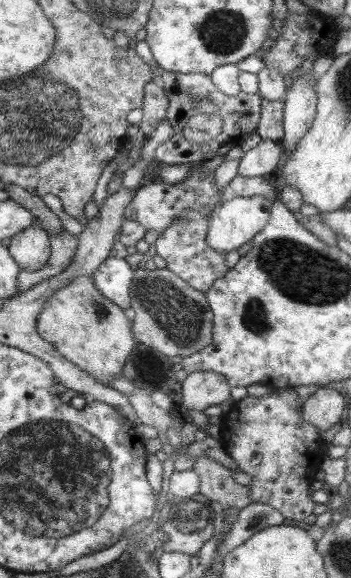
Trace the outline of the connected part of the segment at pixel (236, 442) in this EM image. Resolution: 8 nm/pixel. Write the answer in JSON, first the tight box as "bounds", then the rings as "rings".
{"bounds":[220,388,321,521],"rings":[[[279,388],[275,392],[268,392],[259,397],[244,396],[233,402],[231,408],[222,416],[220,439],[225,453],[233,459],[235,465],[251,477],[249,487],[250,504],[269,505],[284,519],[301,521],[311,515],[313,501],[307,495],[309,483],[313,481],[315,471],[321,463],[321,439],[319,429],[309,425],[301,413],[301,403],[293,388]]]}

